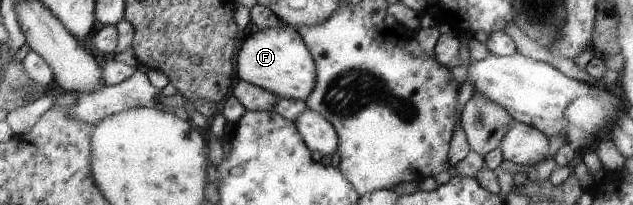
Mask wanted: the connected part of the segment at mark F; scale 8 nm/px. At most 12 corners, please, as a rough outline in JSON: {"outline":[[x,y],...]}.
{"outline":[[297,27],[259,30],[237,76],[305,101],[317,66]]}

